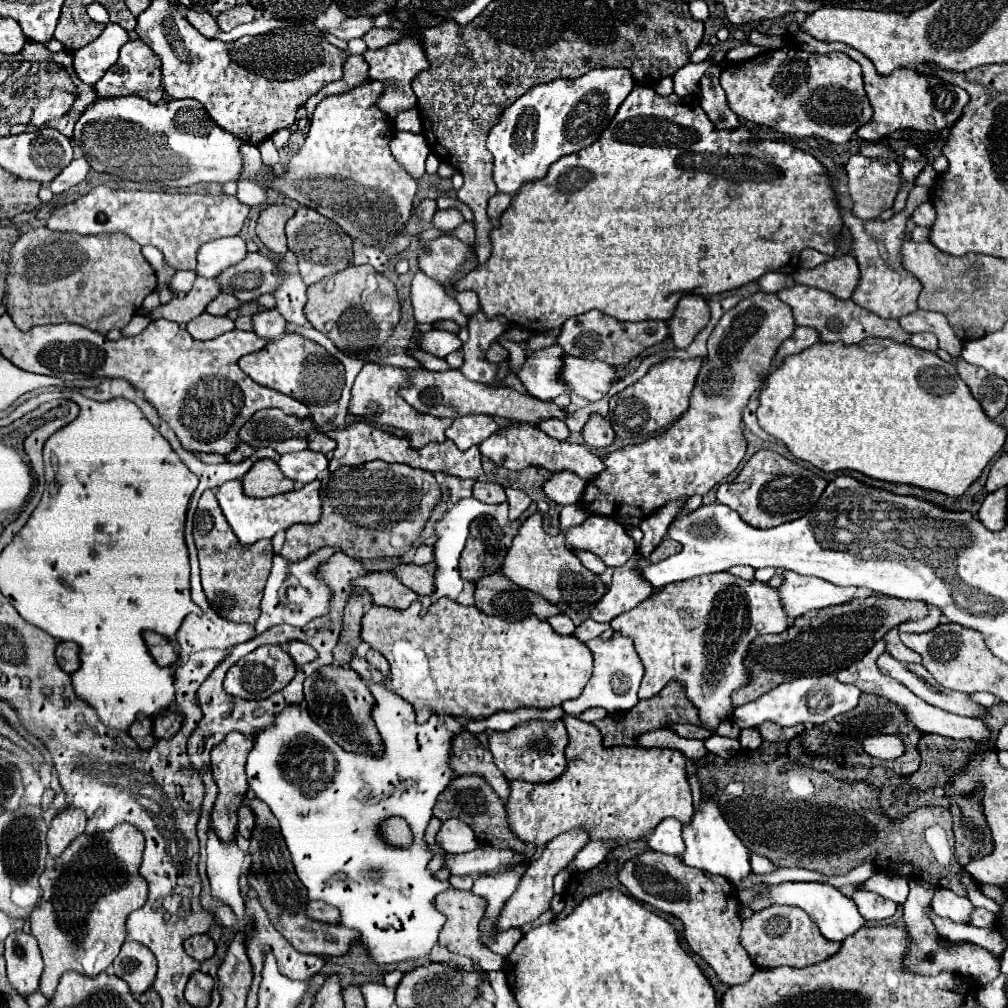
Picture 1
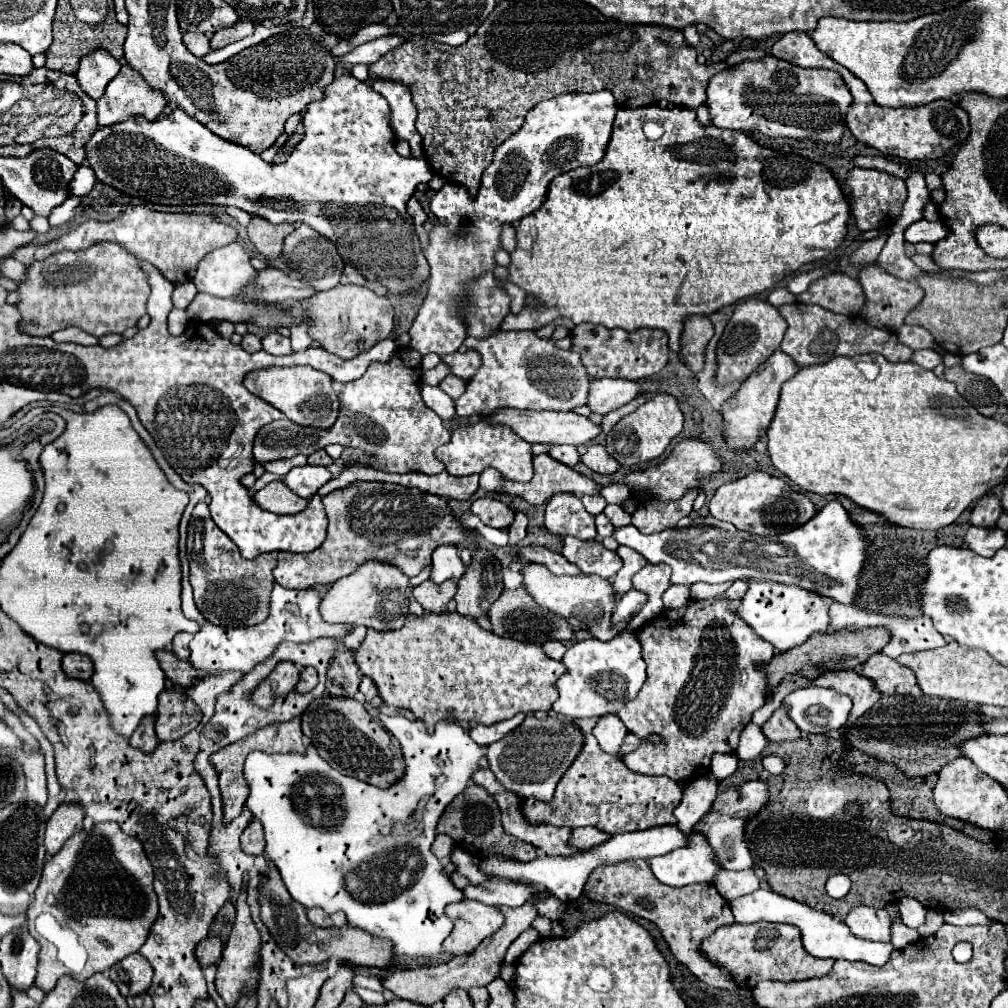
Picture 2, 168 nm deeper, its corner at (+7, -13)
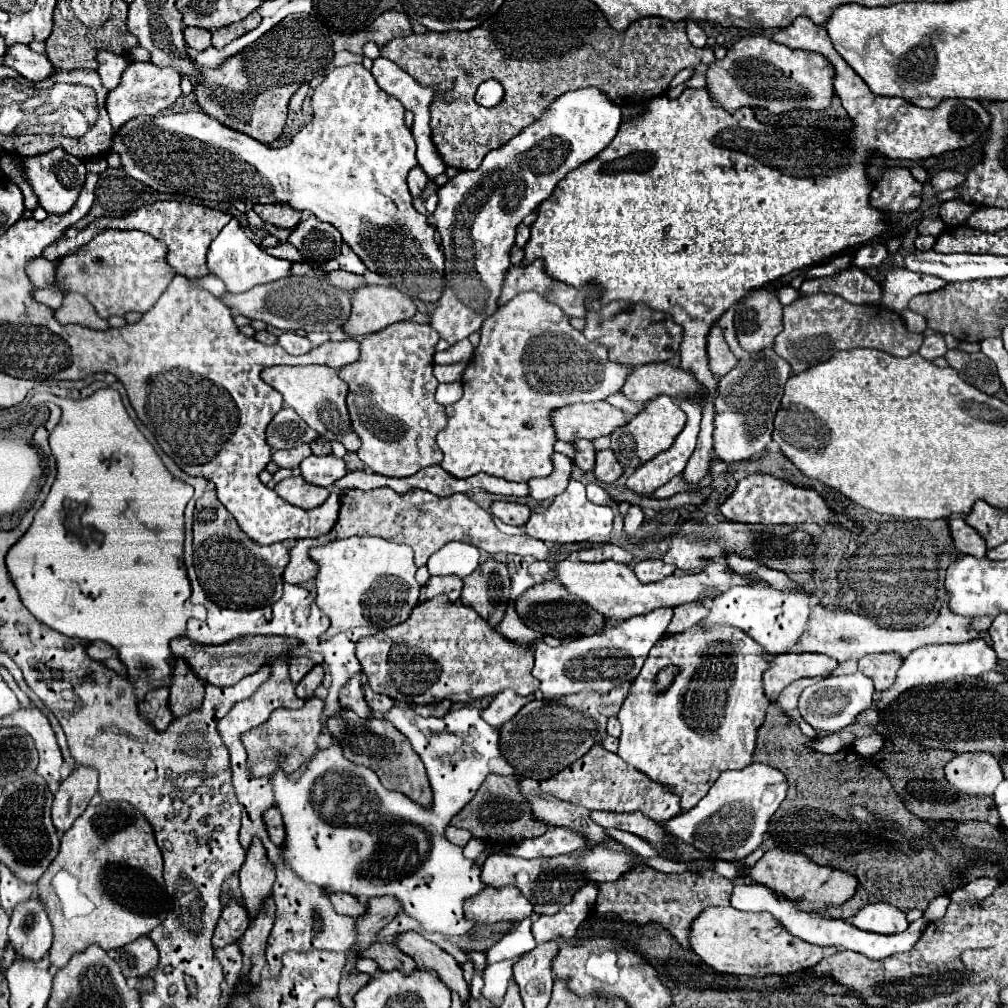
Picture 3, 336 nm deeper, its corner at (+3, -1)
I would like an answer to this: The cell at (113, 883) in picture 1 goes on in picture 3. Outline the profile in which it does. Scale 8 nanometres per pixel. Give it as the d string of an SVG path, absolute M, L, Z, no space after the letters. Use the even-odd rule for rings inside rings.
M129 802L87 806L63 834L59 854L37 886L41 900L45 900L45 906L49 908L49 920L53 920L53 946L49 956L55 968L65 966L73 954L91 944L113 950L149 934L163 922L165 902L169 902L163 882L163 860L155 844L153 828ZM61 870L77 880L79 898L83 898L71 914L65 914L59 904L55 908L55 896L53 900L49 896L51 880Z

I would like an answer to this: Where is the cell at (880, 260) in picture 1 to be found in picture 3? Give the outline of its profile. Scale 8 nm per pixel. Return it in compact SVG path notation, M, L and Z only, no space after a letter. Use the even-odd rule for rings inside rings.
M891 268L885 278L881 304L893 312L901 312L907 308L907 302L913 296L935 292L935 290L941 290L943 286L947 286L947 282L937 276L911 272L907 268Z

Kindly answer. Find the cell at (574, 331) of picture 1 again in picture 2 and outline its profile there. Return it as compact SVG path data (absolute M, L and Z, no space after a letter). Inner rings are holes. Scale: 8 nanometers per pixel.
M579 324L569 332L571 352L581 356L581 362L591 378L623 378L639 380L657 374L669 362L667 334L661 330L641 328L637 332L621 332L619 328L607 330L597 324Z

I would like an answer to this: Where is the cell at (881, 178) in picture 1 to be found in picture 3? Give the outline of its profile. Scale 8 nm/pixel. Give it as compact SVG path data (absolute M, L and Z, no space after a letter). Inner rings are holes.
M889 168L871 192L871 204L885 212L911 212L921 204L923 184L907 168Z

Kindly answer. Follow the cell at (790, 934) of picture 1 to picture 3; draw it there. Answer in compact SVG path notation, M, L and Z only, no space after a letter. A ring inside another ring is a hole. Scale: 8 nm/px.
M731 906L725 908L705 908L693 922L689 930L689 944L693 952L709 964L713 970L721 974L735 974L735 976L771 976L771 974L795 974L807 968L813 968L823 958L829 958L837 952L837 948L815 946L803 942L801 938L791 936L767 916L767 912L741 912Z

